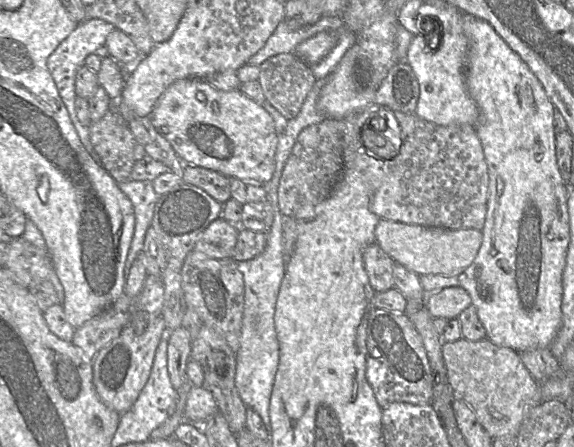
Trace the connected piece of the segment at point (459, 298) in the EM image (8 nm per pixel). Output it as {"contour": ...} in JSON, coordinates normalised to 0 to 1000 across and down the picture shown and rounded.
{"contour":[[[780,642],[744,660],[744,687],[754,711],[798,714],[821,682],[817,655],[805,642]]]}

